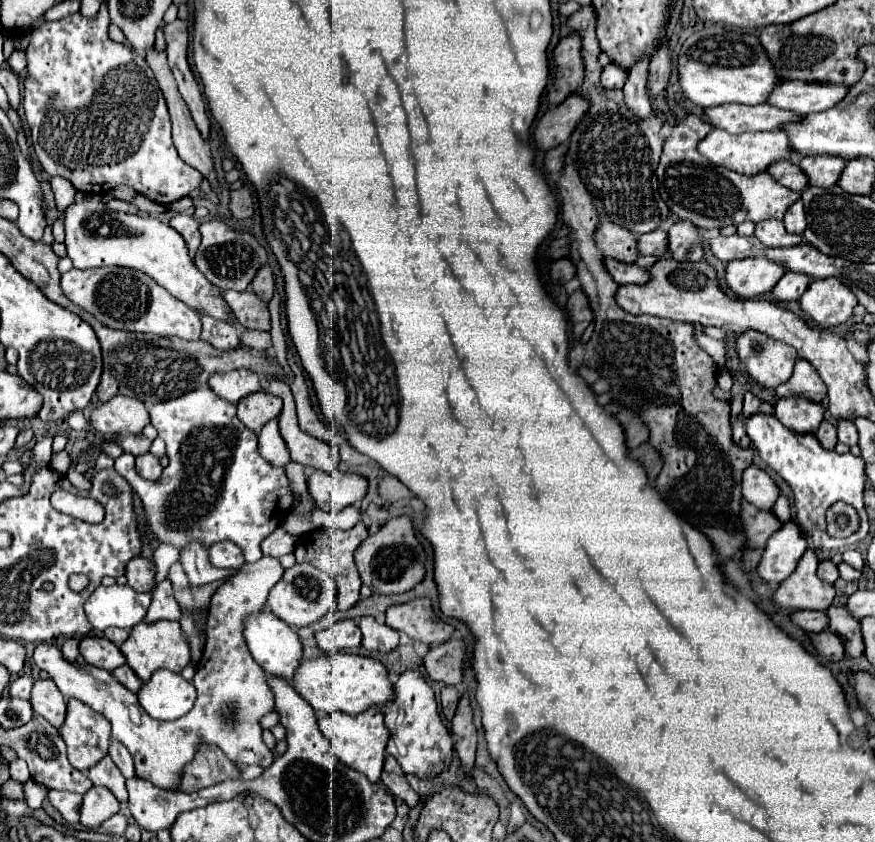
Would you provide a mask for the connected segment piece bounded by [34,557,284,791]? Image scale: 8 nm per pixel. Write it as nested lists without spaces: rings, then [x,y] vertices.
[[[262,557],[256,563],[244,563],[238,573],[212,595],[208,609],[206,647],[194,675],[194,685],[202,685],[202,691],[198,691],[194,707],[174,723],[154,723],[146,711],[140,711],[138,719],[134,719],[132,711],[134,707],[140,707],[136,693],[128,691],[120,681],[116,681],[110,671],[88,663],[66,661],[56,645],[36,645],[34,663],[50,675],[66,699],[78,699],[102,713],[112,725],[112,737],[122,741],[134,757],[136,775],[162,789],[174,791],[178,787],[178,775],[192,759],[192,751],[200,741],[220,747],[224,755],[240,767],[260,765],[266,769],[274,761],[274,753],[264,745],[262,727],[258,721],[262,715],[272,711],[274,695],[270,695],[270,689],[264,681],[264,671],[246,647],[242,637],[242,619],[266,605],[266,597],[282,573],[284,569],[278,559]]]

